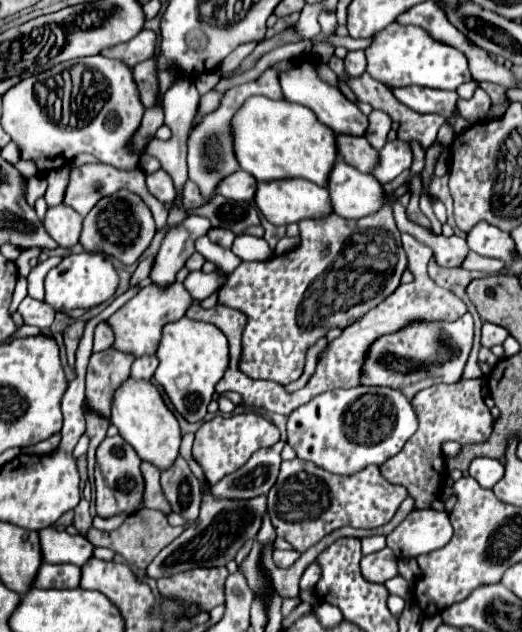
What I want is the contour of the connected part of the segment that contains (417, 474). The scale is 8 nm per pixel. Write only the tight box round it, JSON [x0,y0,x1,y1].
[380,380,494,510]

